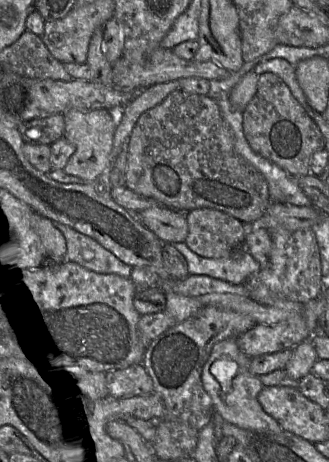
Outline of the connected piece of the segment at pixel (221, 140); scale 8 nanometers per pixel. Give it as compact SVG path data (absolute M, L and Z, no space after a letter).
M181 89L171 92L161 103L145 111L135 123L127 145L125 186L167 208L181 212L213 208L244 224L261 217L270 204L266 179L235 151L233 134L217 103L208 95L191 94Z

